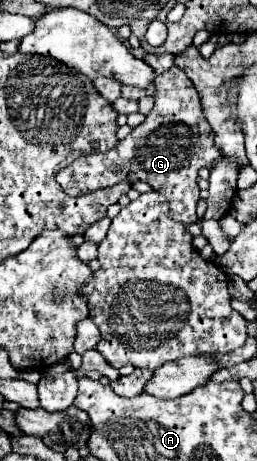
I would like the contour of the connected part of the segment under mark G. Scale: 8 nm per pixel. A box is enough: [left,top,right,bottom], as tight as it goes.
[58,67,222,223]

